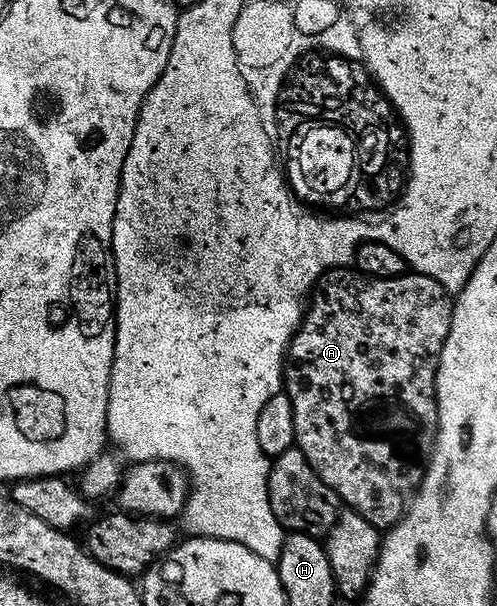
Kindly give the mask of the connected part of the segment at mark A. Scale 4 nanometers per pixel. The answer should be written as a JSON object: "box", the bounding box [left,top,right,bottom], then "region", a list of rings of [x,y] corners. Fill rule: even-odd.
{"box":[282,268,454,528],"region":[[[335,268],[327,270],[317,279],[308,298],[308,309],[303,313],[298,329],[290,338],[286,361],[282,367],[282,384],[288,400],[292,400],[292,416],[296,420],[297,449],[308,456],[308,464],[336,492],[339,503],[349,509],[360,512],[368,524],[379,528],[396,525],[406,513],[406,507],[414,491],[422,483],[430,453],[434,450],[434,440],[438,433],[438,405],[434,395],[434,381],[438,371],[438,357],[444,348],[444,340],[450,331],[450,321],[454,315],[451,295],[436,280],[426,274],[407,272],[395,278],[377,278],[368,276],[353,268]]]}

